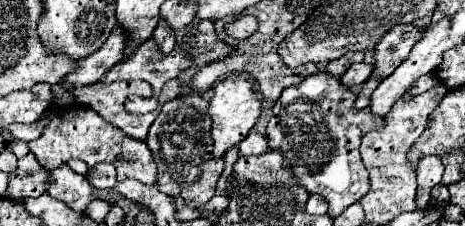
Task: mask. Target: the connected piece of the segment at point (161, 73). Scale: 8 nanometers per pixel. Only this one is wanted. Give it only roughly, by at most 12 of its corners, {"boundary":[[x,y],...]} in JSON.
{"boundary":[[148,39],[116,63],[98,83],[146,79],[154,93],[188,57],[180,49],[160,55]]}

